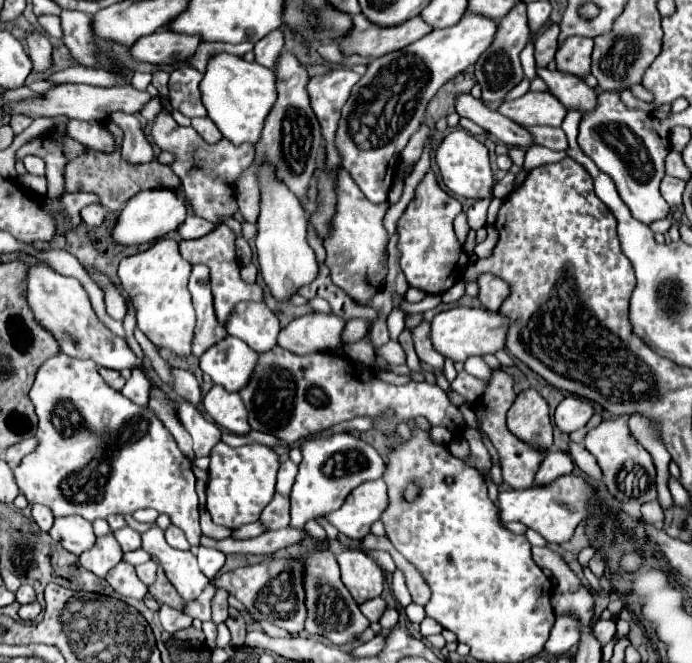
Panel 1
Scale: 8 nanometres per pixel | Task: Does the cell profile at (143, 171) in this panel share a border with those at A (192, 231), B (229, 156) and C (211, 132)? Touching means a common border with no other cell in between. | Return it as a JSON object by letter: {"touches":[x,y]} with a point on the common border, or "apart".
{"A":"apart","B":{"touches":[175,175]},"C":"apart"}

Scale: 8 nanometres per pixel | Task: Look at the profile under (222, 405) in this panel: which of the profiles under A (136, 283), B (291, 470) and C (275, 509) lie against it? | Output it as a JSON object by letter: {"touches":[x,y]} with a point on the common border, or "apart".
{"A":"apart","B":"apart","C":"apart"}

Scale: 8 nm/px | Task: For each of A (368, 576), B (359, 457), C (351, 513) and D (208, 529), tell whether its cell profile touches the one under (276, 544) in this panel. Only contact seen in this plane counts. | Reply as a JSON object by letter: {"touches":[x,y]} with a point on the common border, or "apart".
{"A":"apart","B":{"touches":[295,527]},"C":"apart","D":{"touches":[216,539]}}

